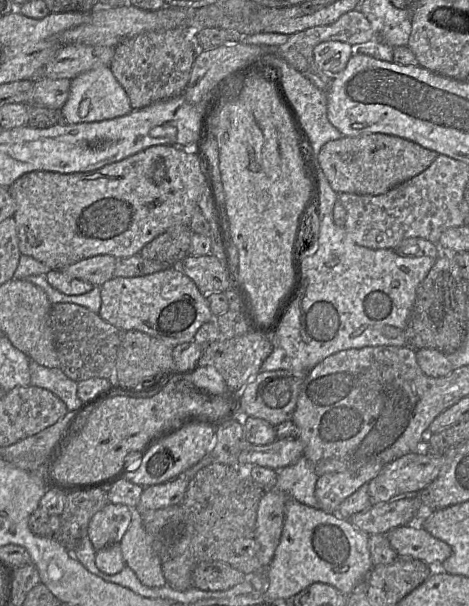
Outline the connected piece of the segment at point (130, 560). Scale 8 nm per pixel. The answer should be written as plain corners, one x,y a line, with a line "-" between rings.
133,510
132,521
119,544
126,566
134,571
143,585
162,587
166,584
161,559
151,545
140,513

